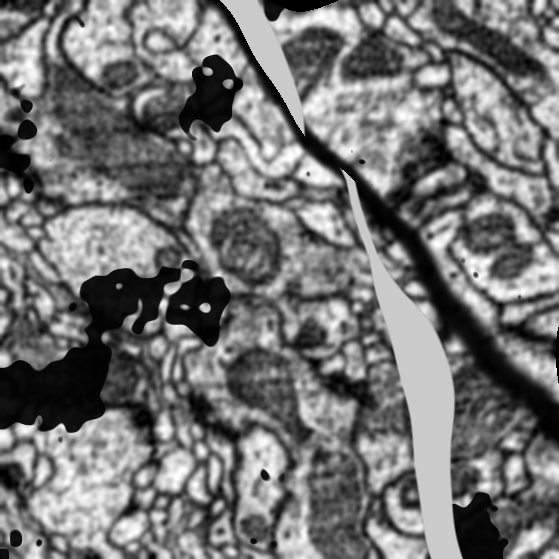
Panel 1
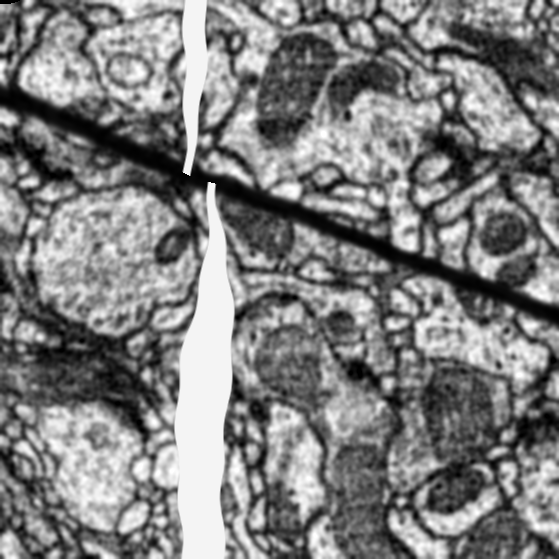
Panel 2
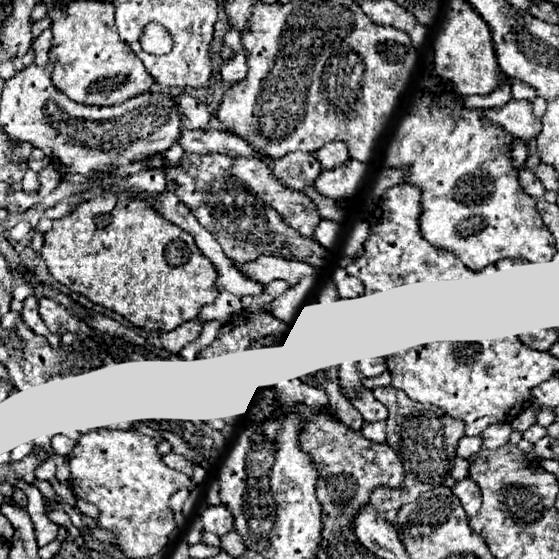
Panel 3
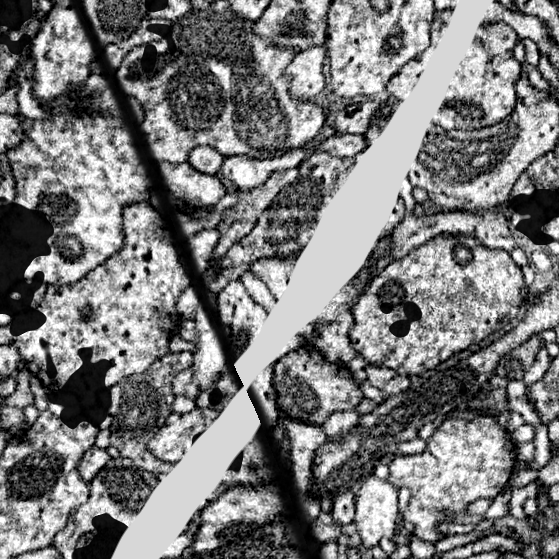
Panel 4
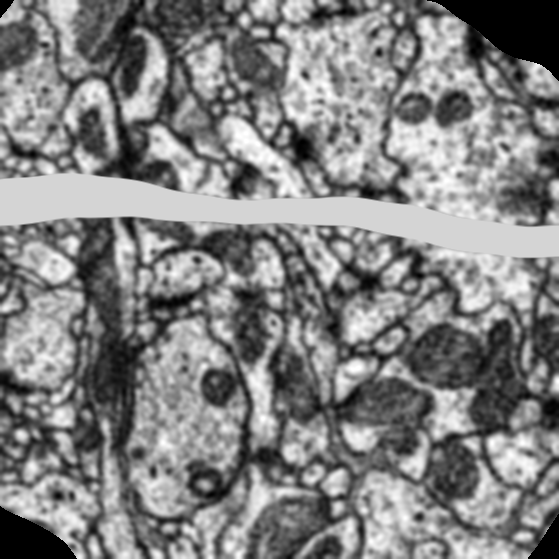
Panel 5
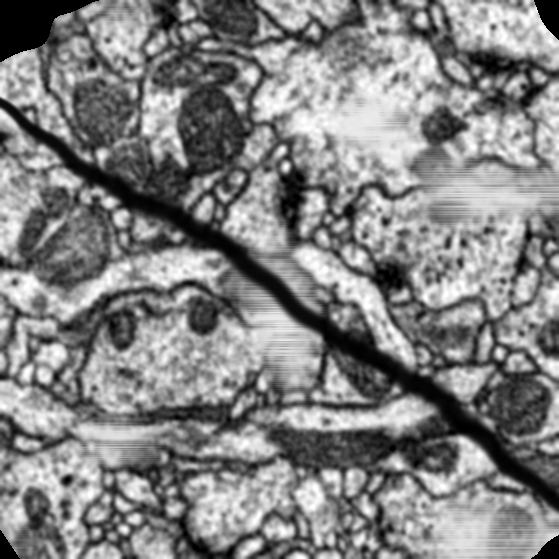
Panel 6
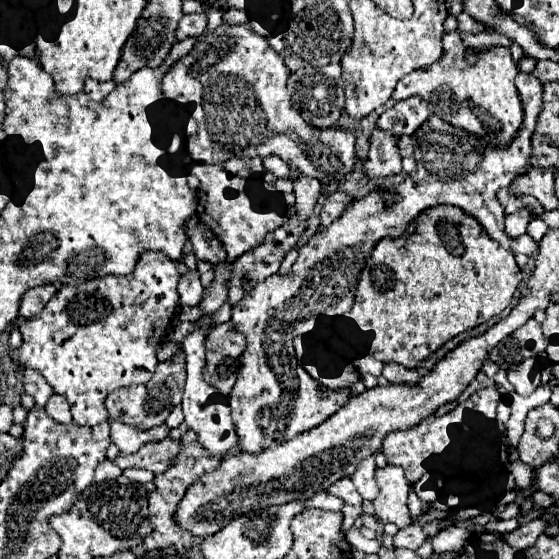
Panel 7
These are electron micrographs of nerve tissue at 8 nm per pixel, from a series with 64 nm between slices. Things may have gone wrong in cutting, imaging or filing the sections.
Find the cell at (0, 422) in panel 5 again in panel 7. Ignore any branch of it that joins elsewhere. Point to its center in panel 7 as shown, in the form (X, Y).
(533, 451)

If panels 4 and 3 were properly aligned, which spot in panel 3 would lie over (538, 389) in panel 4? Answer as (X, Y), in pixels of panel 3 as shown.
(34, 348)

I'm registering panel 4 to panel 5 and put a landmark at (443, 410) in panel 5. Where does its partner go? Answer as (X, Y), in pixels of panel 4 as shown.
(245, 75)

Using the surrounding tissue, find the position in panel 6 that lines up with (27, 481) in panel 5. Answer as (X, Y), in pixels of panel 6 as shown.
(89, 515)

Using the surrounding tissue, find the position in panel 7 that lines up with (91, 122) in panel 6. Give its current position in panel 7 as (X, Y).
(331, 38)

